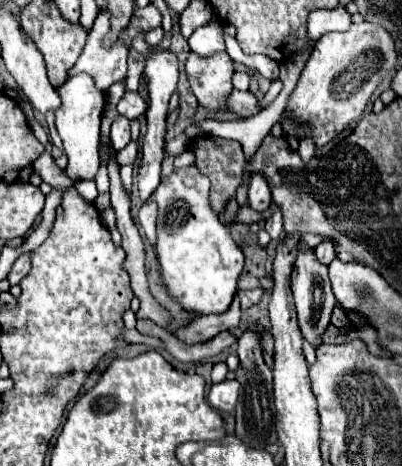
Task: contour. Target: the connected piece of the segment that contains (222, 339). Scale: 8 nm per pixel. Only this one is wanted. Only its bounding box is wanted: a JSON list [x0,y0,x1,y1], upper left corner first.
[140,321,236,361]

